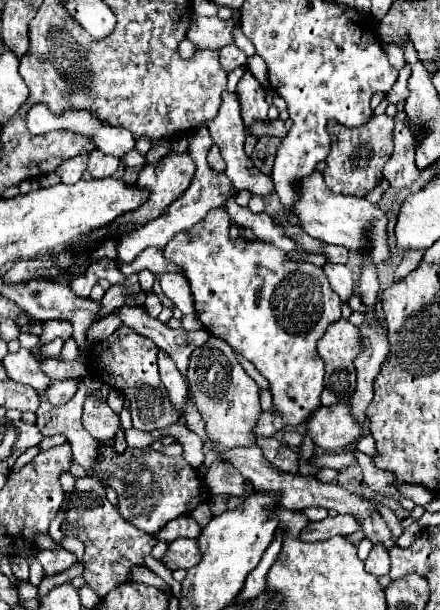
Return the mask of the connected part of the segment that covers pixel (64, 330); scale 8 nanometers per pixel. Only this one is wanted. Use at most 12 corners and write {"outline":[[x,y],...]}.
{"outline":[[52,319],[44,322],[40,346],[54,338],[72,336],[72,326],[67,320]]}

